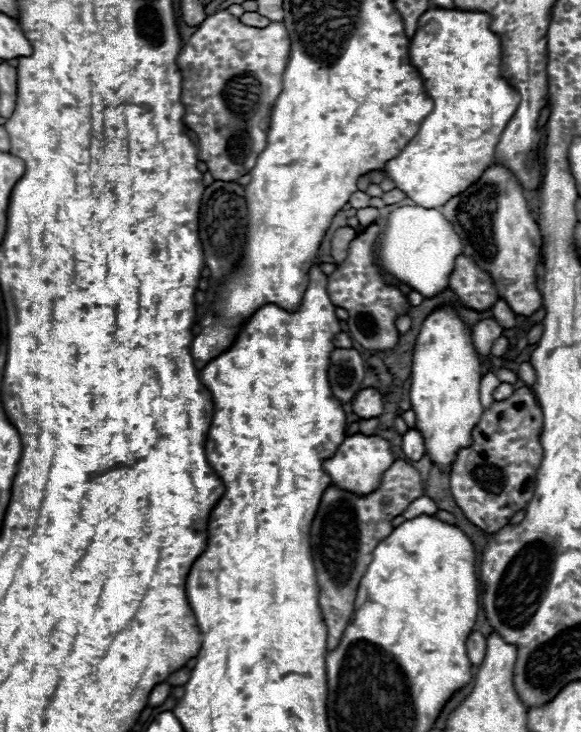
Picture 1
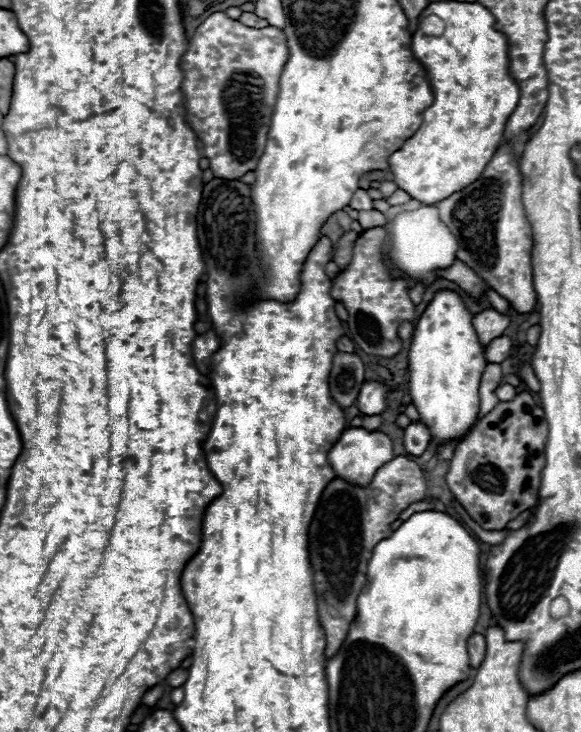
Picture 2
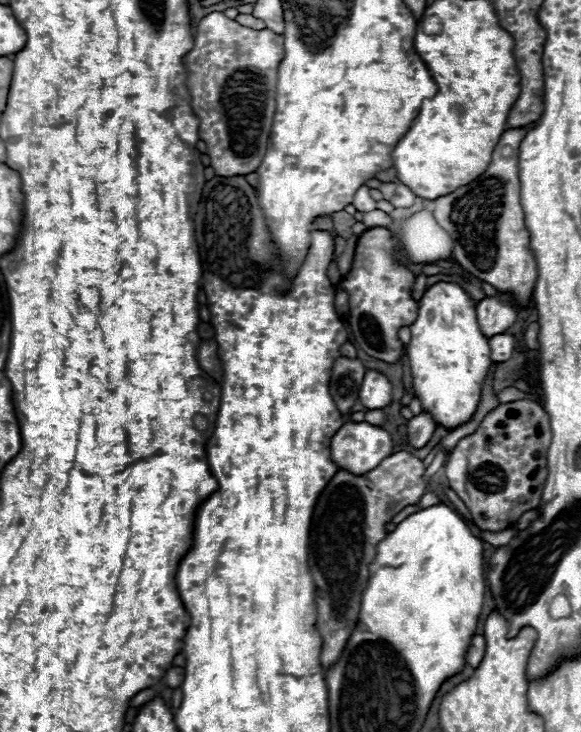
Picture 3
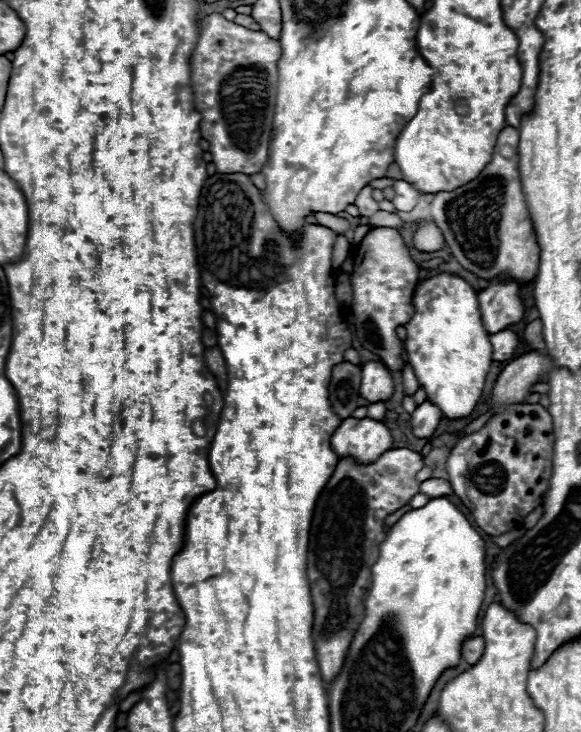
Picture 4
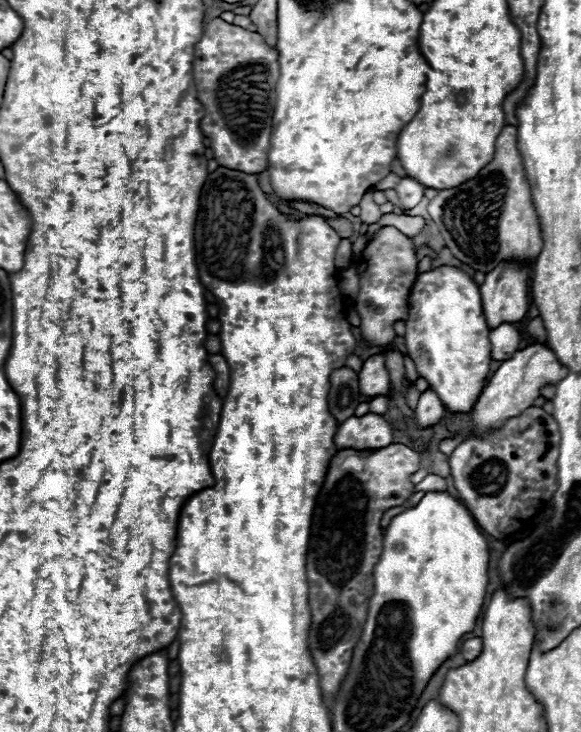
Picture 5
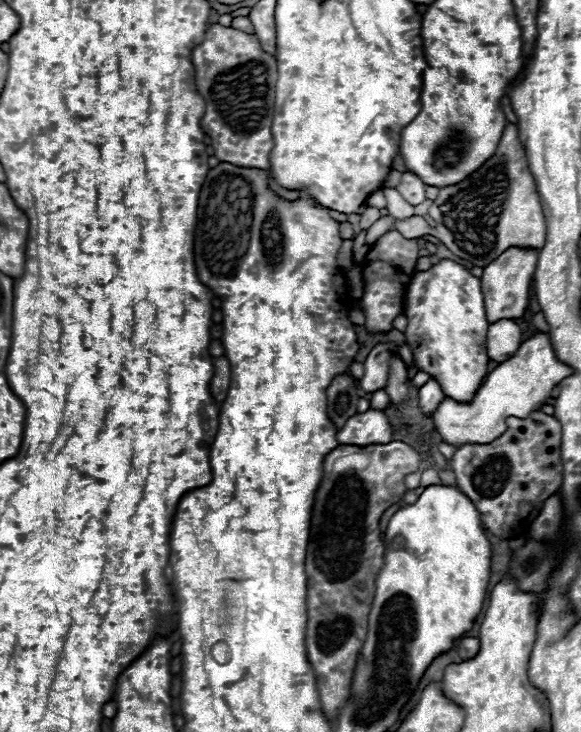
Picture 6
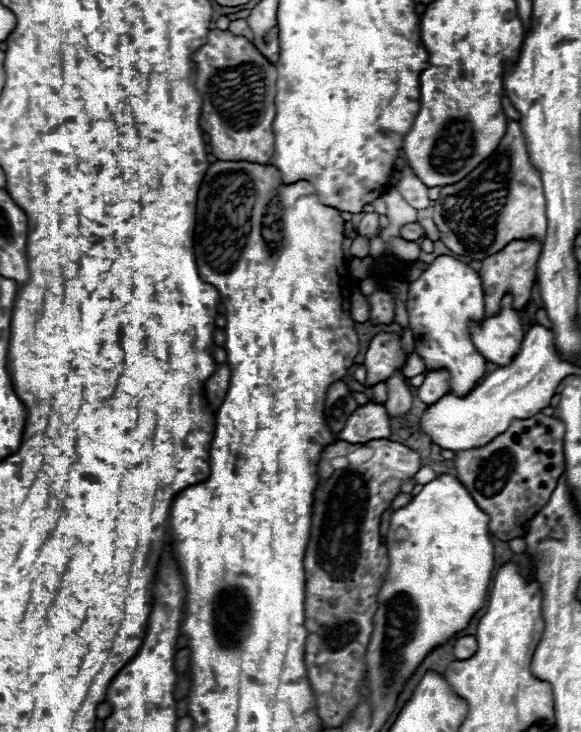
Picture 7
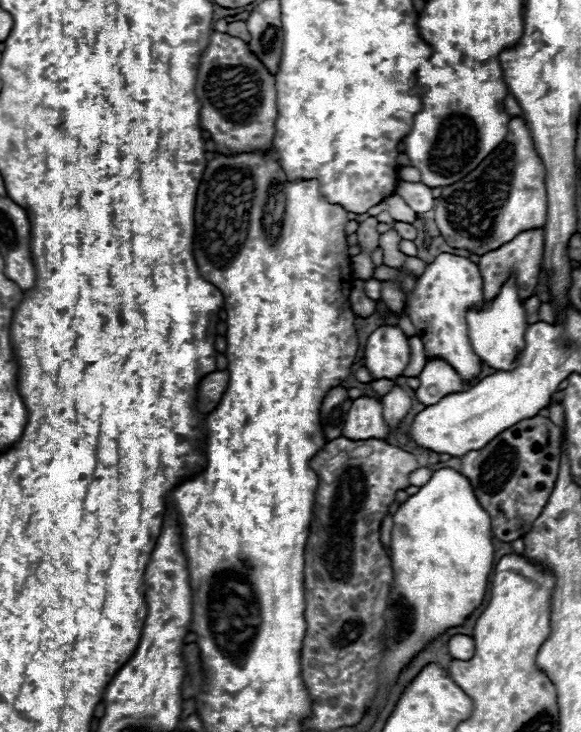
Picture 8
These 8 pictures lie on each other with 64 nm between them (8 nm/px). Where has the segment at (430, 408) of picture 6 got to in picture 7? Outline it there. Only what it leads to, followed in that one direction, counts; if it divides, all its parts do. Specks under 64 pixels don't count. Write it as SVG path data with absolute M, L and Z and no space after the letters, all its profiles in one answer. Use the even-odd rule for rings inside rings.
M432 370L432 372L426 372L426 378L422 382L422 386L418 388L418 398L426 404L426 406L432 406L436 404L442 396L446 396L450 390L448 390L448 372L446 370Z

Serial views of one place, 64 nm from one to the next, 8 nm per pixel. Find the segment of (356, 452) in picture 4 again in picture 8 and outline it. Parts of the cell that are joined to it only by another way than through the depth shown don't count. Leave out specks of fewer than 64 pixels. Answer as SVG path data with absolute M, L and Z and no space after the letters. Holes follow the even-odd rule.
M370 396L358 398L352 402L344 424L344 436L350 440L370 440L370 438L388 438L388 424L382 416L382 402Z

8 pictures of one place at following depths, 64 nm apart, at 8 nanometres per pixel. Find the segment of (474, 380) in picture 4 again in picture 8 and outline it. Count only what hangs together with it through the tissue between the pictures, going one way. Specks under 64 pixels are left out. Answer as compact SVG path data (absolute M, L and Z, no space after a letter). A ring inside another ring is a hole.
M440 254L432 264L428 264L408 298L408 316L424 342L426 358L446 360L458 372L464 386L468 386L470 380L474 380L482 370L482 360L476 356L468 340L466 312L482 306L482 276L478 266L468 258L454 254Z

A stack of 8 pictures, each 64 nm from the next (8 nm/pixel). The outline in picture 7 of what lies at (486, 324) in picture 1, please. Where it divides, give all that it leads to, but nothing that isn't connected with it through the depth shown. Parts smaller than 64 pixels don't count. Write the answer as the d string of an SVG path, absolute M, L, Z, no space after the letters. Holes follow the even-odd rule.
M528 240L528 242L510 242L500 254L492 254L492 258L486 258L482 262L480 278L482 278L482 288L484 288L484 300L486 300L486 316L496 316L500 312L500 302L502 294L512 296L512 306L514 310L524 310L524 306L530 300L530 292L536 280L536 262L540 258L542 244Z

